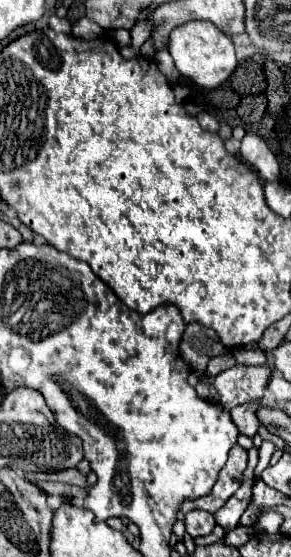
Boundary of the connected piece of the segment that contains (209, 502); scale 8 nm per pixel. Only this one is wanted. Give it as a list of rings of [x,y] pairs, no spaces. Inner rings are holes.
[[[236,444],[236,446],[230,450],[230,454],[228,454],[228,464],[220,470],[220,476],[218,476],[214,488],[210,490],[210,494],[200,496],[200,498],[196,498],[196,500],[184,500],[184,502],[180,504],[180,510],[182,510],[184,514],[190,512],[190,510],[196,510],[196,508],[208,510],[208,512],[212,512],[212,514],[214,514],[216,510],[220,510],[220,508],[226,504],[226,500],[240,488],[242,476],[244,476],[244,470],[246,470],[246,464],[248,464],[248,452],[246,452],[242,446]]]

